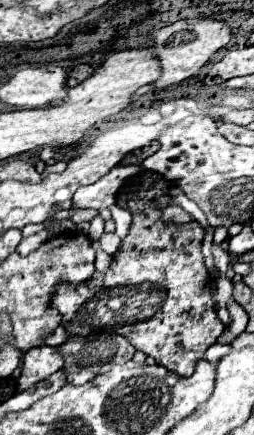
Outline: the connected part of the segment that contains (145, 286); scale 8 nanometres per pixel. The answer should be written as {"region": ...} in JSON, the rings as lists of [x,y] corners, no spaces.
{"region":[[[140,170],[138,176],[128,178],[116,194],[116,200],[118,204],[126,204],[134,218],[126,238],[122,240],[122,246],[114,252],[108,270],[94,272],[92,280],[80,284],[60,282],[54,290],[50,306],[62,314],[62,326],[66,328],[70,338],[88,336],[92,332],[116,332],[120,336],[126,336],[126,340],[132,342],[136,350],[156,358],[156,362],[170,372],[180,376],[192,376],[198,360],[204,358],[206,350],[216,342],[226,326],[220,322],[212,302],[214,280],[208,274],[202,256],[204,228],[196,220],[186,224],[166,224],[162,220],[164,208],[172,204],[172,196],[168,192],[172,188],[178,186],[150,170]]]}

